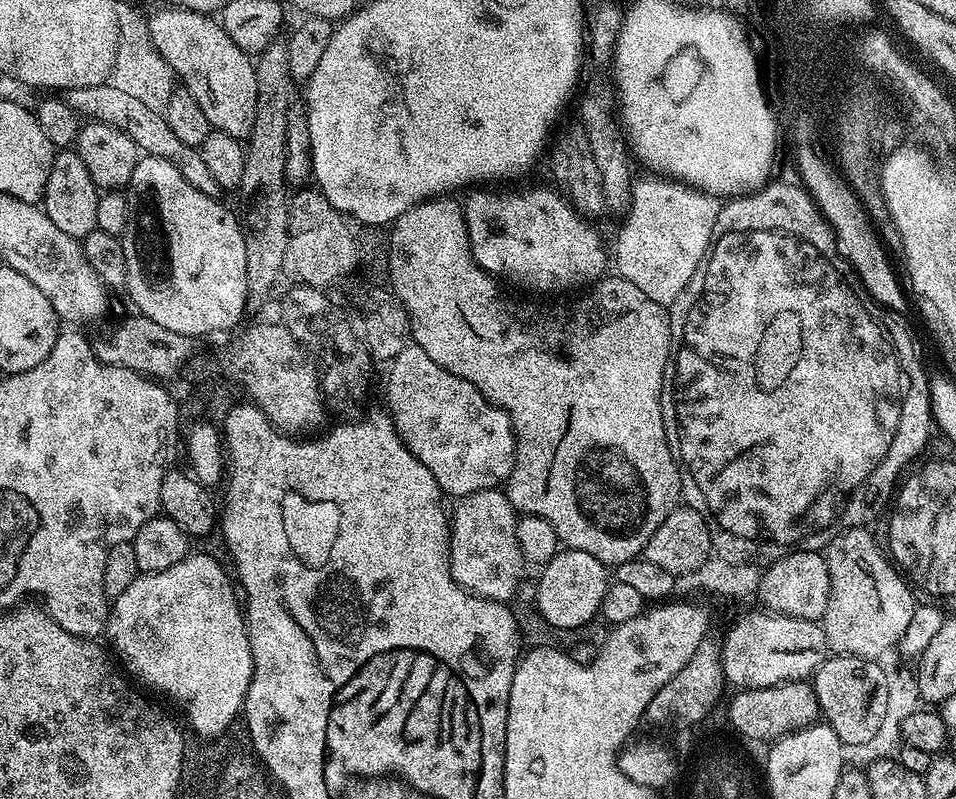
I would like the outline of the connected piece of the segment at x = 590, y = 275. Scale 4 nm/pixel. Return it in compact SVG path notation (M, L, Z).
M490 186L473 187L473 192L468 197L463 197L462 207L472 256L489 276L501 281L509 280L532 292L568 292L571 288L583 289L585 286L595 285L605 275L604 267L607 264L609 266L610 256L609 253L608 256L604 253L604 244L600 241L599 234L555 187L508 188L505 192L495 192L486 187Z

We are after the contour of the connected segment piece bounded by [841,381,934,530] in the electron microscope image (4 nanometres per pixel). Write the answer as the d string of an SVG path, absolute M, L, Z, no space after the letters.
M905 381L901 393L899 420L904 420L904 428L895 428L890 449L884 452L883 464L877 468L871 479L866 481L863 487L852 497L841 524L844 530L871 525L870 522L885 508L887 502L889 505L895 493L899 481L898 476L902 468L925 448L930 436L930 428L932 430L934 424L929 388L924 388L924 384Z

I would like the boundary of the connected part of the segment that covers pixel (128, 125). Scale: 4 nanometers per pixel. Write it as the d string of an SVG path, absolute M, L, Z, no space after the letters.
M112 83L99 84L98 86L86 86L85 88L69 88L66 92L68 105L74 109L81 117L97 124L114 126L114 130L122 130L136 143L141 153L149 156L160 156L166 162L170 162L198 190L207 196L219 197L222 189L220 188L214 174L206 167L206 162L202 159L199 148L186 146L186 142L181 142L170 130L163 114L150 110L138 98L132 97L131 94L125 94L123 90L117 90Z

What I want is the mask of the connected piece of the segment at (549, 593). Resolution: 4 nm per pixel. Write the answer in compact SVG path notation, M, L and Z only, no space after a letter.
M573 548L571 550L561 550L550 563L543 565L544 572L536 584L537 596L534 603L535 610L540 611L540 616L552 628L580 628L583 624L588 624L592 619L597 619L602 598L606 594L610 583L609 569L594 554L586 554L582 550Z

